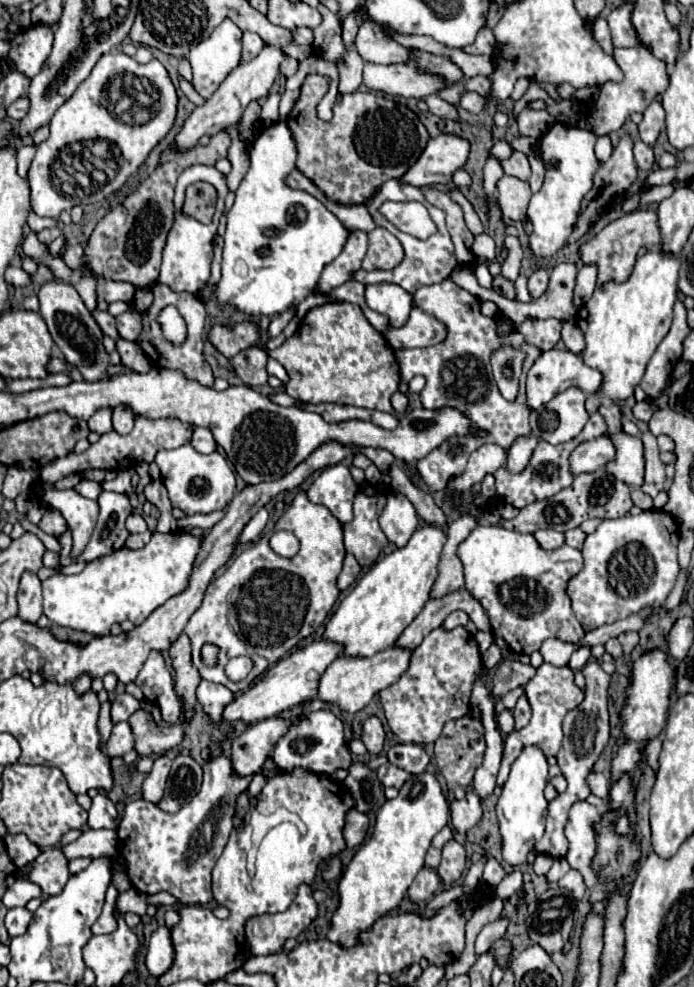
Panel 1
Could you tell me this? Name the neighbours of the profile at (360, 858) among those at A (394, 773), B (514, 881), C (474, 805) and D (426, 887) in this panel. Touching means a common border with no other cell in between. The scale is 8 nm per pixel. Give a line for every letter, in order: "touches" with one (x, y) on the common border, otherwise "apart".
A: touches (404, 782)
B: apart
C: touches (449, 812)
D: touches (414, 880)

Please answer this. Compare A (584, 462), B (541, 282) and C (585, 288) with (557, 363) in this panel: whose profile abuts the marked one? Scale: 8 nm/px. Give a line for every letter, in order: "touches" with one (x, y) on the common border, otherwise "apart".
A: apart
B: apart
C: apart

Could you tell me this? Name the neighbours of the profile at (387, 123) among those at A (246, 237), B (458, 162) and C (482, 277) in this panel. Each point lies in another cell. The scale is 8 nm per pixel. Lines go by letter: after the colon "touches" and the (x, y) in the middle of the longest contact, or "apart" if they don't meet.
A: touches (294, 143)
B: touches (417, 159)
C: apart

